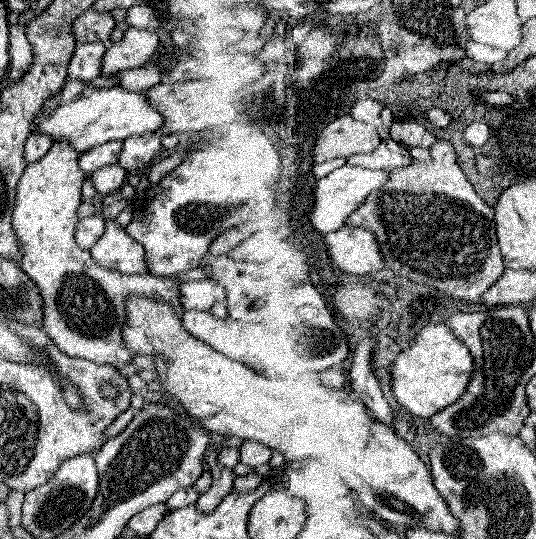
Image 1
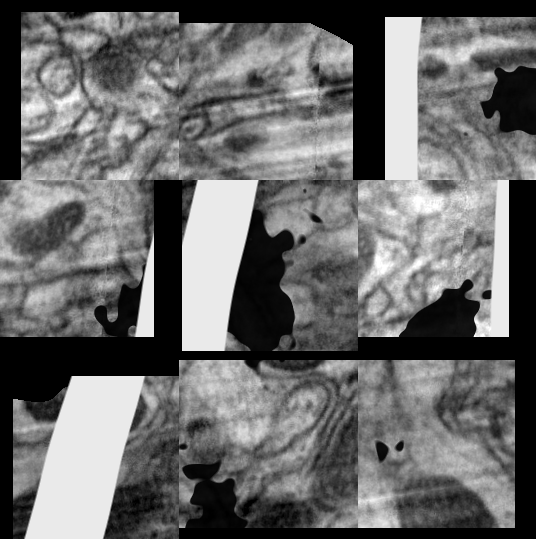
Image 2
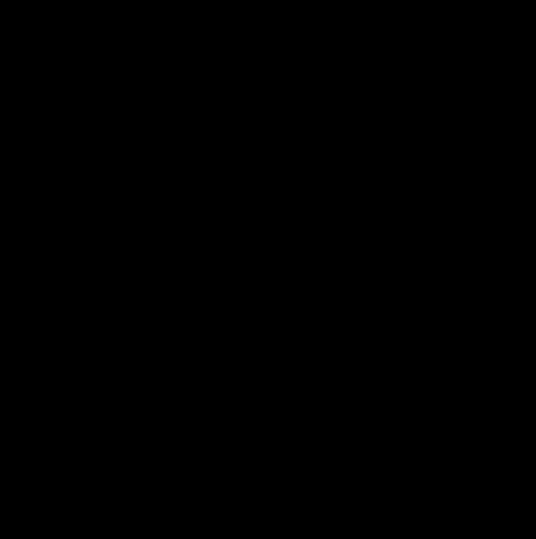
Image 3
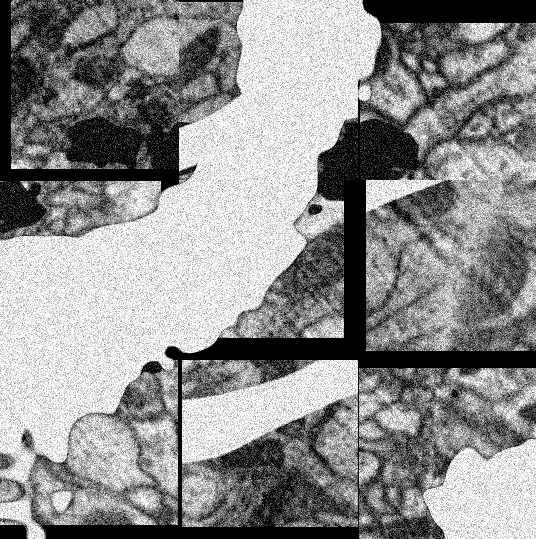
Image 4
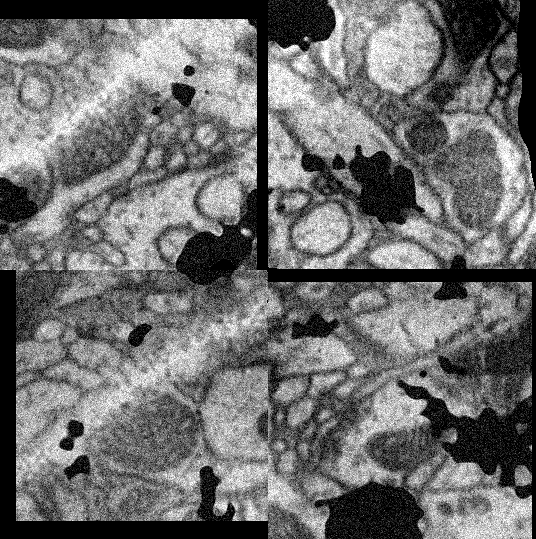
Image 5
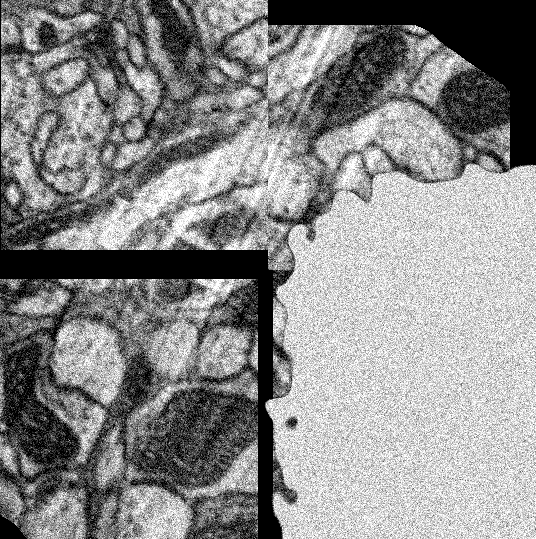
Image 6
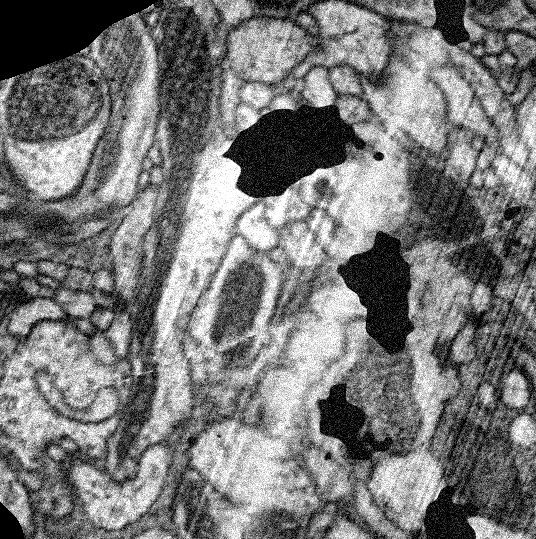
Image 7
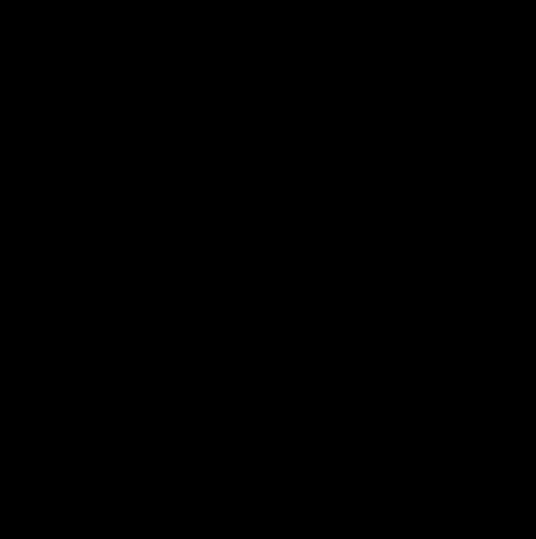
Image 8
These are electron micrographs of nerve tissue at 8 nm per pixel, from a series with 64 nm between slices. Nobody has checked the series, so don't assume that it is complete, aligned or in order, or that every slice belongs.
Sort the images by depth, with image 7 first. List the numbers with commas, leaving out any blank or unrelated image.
7, 6, 1, 5, 2, 4

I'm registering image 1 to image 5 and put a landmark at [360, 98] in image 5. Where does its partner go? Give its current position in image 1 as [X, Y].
[396, 419]

